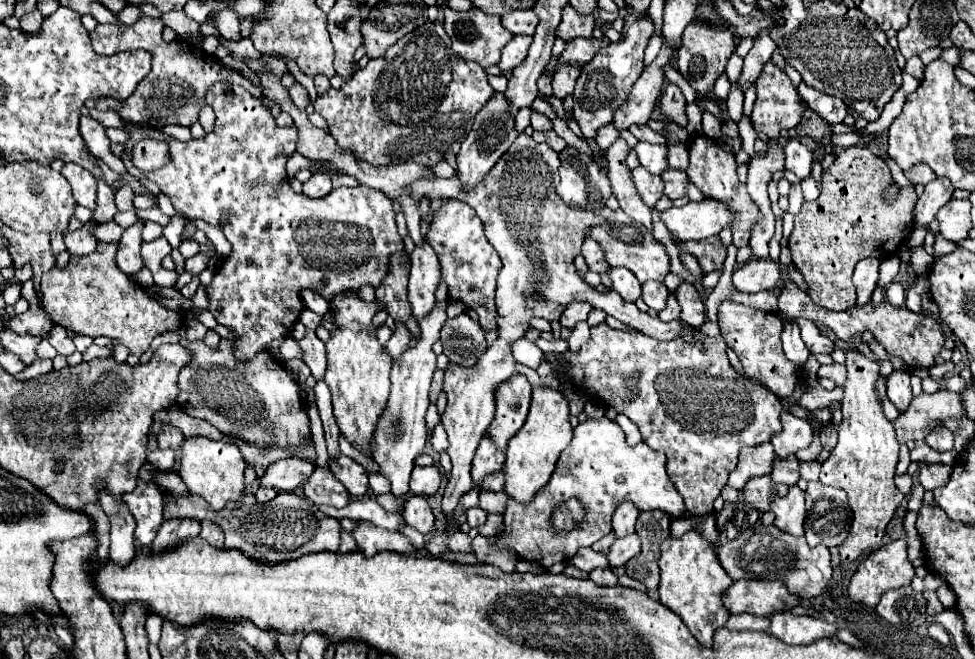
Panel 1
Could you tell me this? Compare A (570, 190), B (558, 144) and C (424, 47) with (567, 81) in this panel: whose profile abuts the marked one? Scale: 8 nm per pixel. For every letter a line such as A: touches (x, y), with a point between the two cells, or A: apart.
A: apart
B: apart
C: apart

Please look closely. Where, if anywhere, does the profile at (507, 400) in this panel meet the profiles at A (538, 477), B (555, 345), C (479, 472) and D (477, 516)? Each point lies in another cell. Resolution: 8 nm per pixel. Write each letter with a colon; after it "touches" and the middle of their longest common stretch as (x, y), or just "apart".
A: touches (524, 420)
B: apart
C: touches (494, 442)
D: apart

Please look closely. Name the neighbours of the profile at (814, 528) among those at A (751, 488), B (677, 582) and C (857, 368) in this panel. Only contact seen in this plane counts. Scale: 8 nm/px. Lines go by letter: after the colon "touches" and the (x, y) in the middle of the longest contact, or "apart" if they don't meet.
A: apart
B: apart
C: touches (847, 504)

